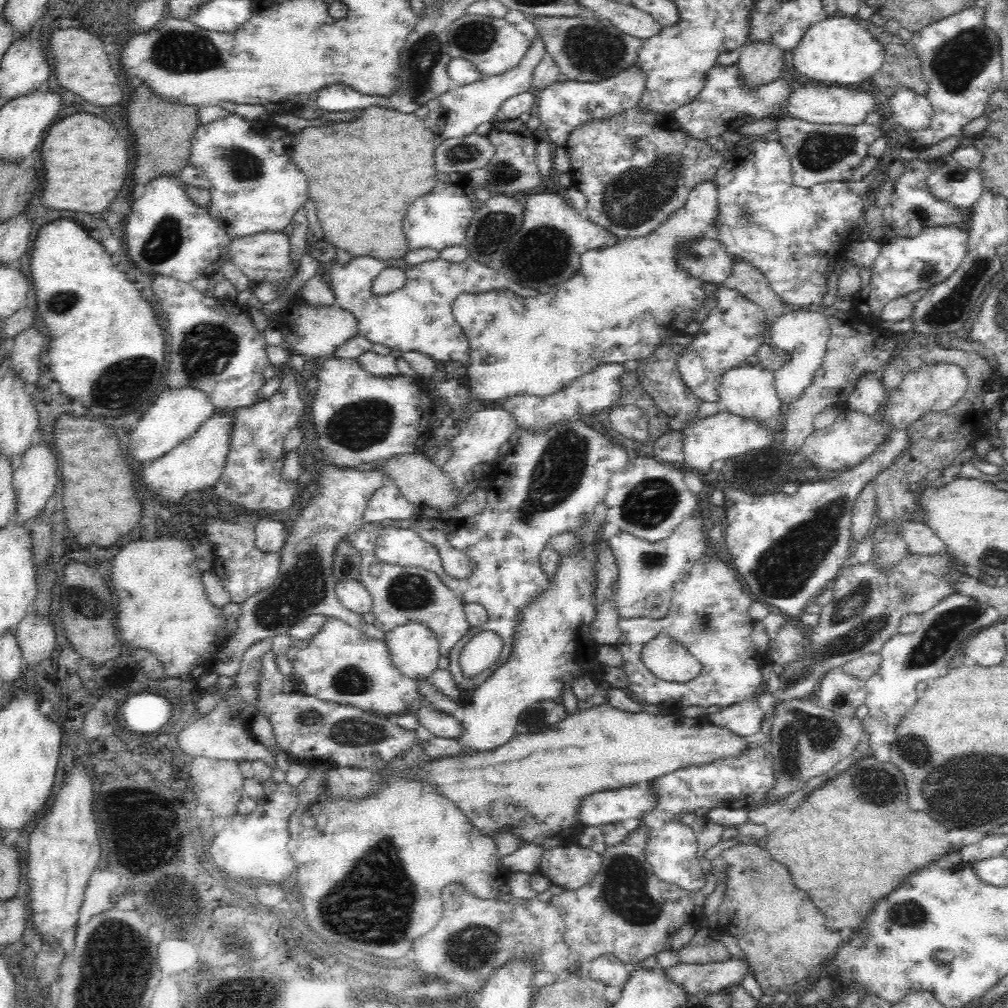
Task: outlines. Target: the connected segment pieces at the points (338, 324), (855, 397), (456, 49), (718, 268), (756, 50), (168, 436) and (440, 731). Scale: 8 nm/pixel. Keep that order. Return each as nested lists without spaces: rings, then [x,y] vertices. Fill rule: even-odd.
[[[302,285],[298,291],[286,296],[286,306],[276,313],[274,324],[282,333],[283,345],[290,352],[291,357],[301,358],[307,354],[313,358],[318,358],[318,356],[332,357],[341,344],[357,334],[356,319],[348,310],[344,310],[335,304],[332,306],[312,306],[304,298],[298,300],[298,309],[291,310],[294,302],[292,298],[301,296],[301,288]]]
[[[874,371],[863,373],[849,395],[845,408],[864,412],[868,415],[874,415],[878,412],[885,414],[883,401],[887,394],[884,385],[882,385],[880,373]]]
[[[462,15],[447,28],[449,55],[472,63],[482,74],[496,76],[512,70],[530,48],[530,40],[505,19]]]
[[[698,236],[676,250],[676,265],[702,283],[721,284],[732,274],[732,257],[718,240]]]
[[[750,44],[742,48],[736,64],[742,73],[742,85],[753,91],[780,78],[784,65],[782,51],[774,44]]]
[[[182,388],[182,390],[163,390],[156,402],[143,412],[144,416],[139,417],[138,424],[128,436],[128,458],[134,462],[148,464],[156,458],[170,453],[174,448],[182,445],[188,438],[194,437],[198,429],[214,416],[216,412],[208,394],[198,388]]]
[[[430,704],[416,709],[417,721],[436,738],[457,739],[462,732],[458,715],[436,710]]]

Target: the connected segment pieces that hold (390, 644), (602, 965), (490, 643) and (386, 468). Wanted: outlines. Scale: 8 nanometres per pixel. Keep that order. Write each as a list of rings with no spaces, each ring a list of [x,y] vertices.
[[[406,623],[384,634],[392,665],[400,676],[412,681],[430,680],[438,668],[438,641],[432,631],[418,623]]]
[[[605,954],[595,958],[590,964],[587,977],[605,986],[612,986],[624,990],[626,981],[629,979],[630,968],[622,964],[613,954]]]
[[[492,630],[476,633],[461,646],[459,667],[464,677],[478,677],[488,672],[501,655],[503,640]]]
[[[420,451],[412,454],[392,454],[390,458],[384,458],[384,460],[371,463],[366,467],[380,469],[386,480],[392,481],[408,502],[419,507],[430,506],[442,508],[444,511],[453,507],[460,497],[456,493],[452,481],[442,473],[442,469],[436,467],[432,461],[428,461]]]

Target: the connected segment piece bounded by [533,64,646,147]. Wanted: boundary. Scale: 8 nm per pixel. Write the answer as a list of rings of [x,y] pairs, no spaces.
[[[636,64],[600,82],[567,80],[552,83],[544,90],[537,92],[533,111],[540,119],[541,126],[546,128],[549,147],[564,147],[570,132],[576,126],[590,121],[611,119],[634,108],[639,104],[645,82],[644,72]]]

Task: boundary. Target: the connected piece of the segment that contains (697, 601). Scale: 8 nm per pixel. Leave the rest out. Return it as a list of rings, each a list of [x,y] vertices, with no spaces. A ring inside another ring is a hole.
[[[712,554],[705,555],[674,585],[669,611],[664,618],[618,620],[618,628],[623,633],[614,647],[622,656],[624,665],[621,668],[627,676],[626,692],[664,709],[688,706],[705,709],[719,706],[722,709],[742,702],[756,692],[765,661],[759,658],[750,639],[754,622],[749,615],[752,599],[732,568]],[[660,635],[680,643],[700,663],[701,671],[696,678],[678,684],[656,678],[648,670],[642,661],[643,646]]]

